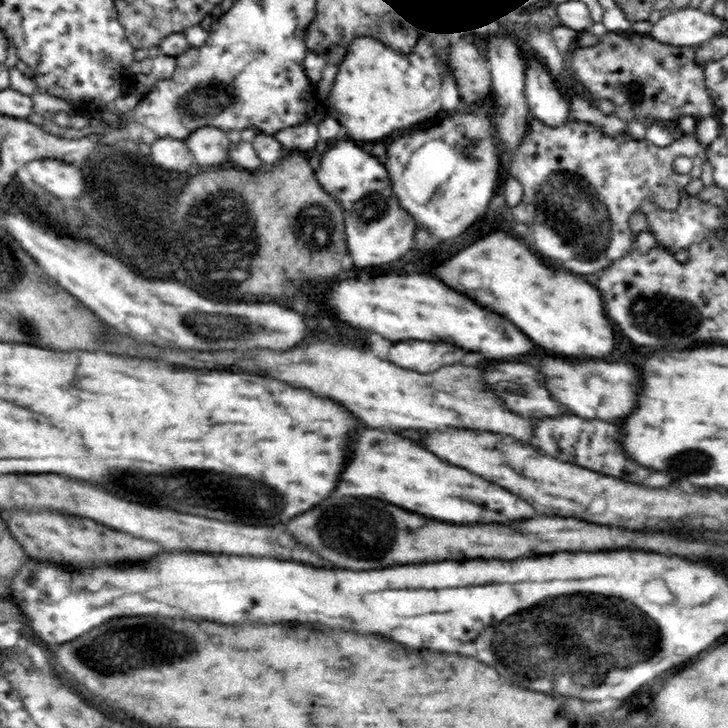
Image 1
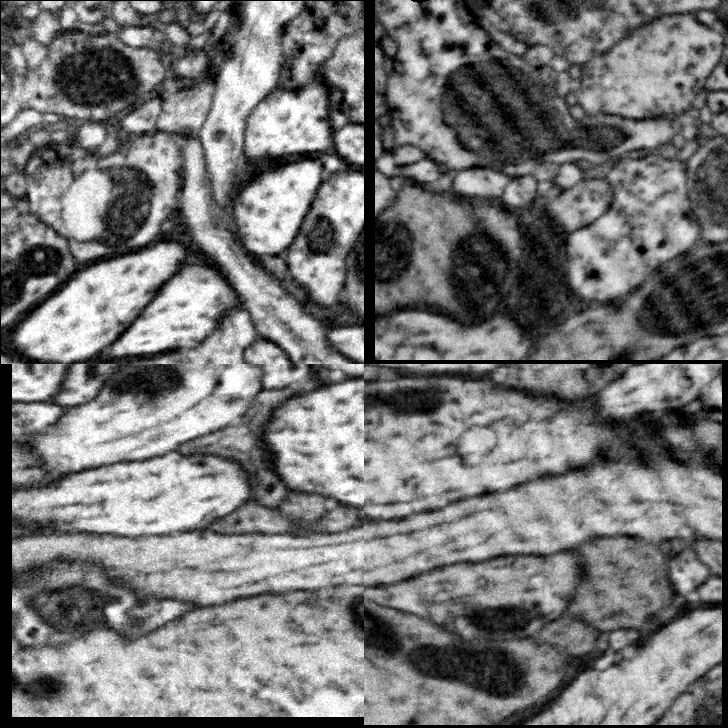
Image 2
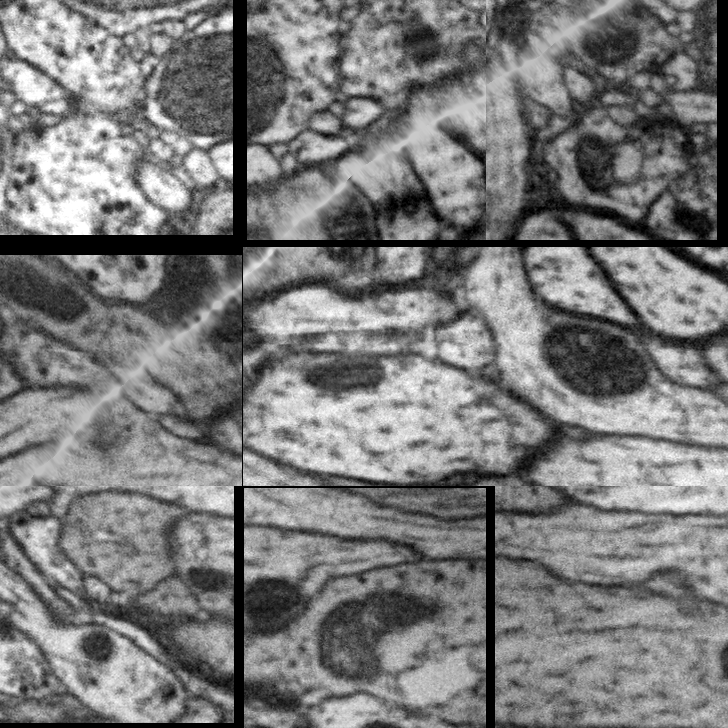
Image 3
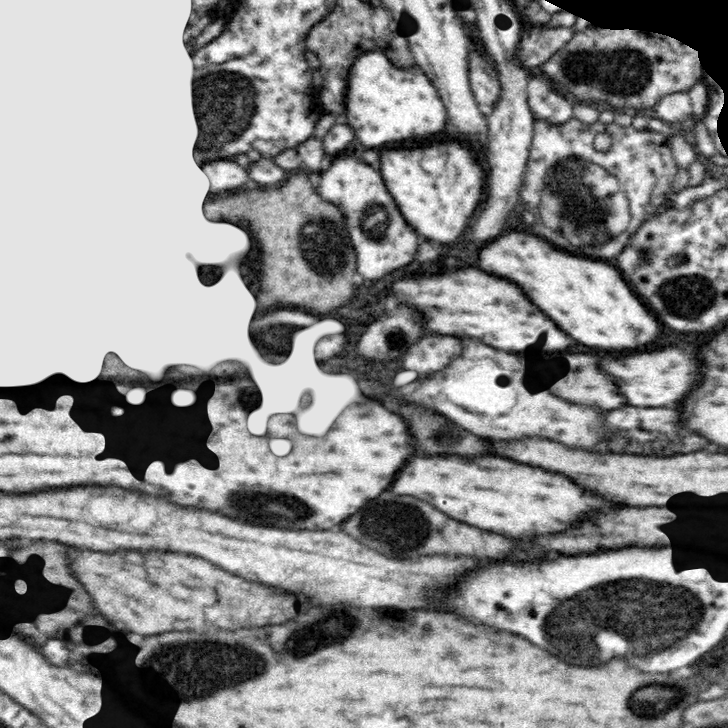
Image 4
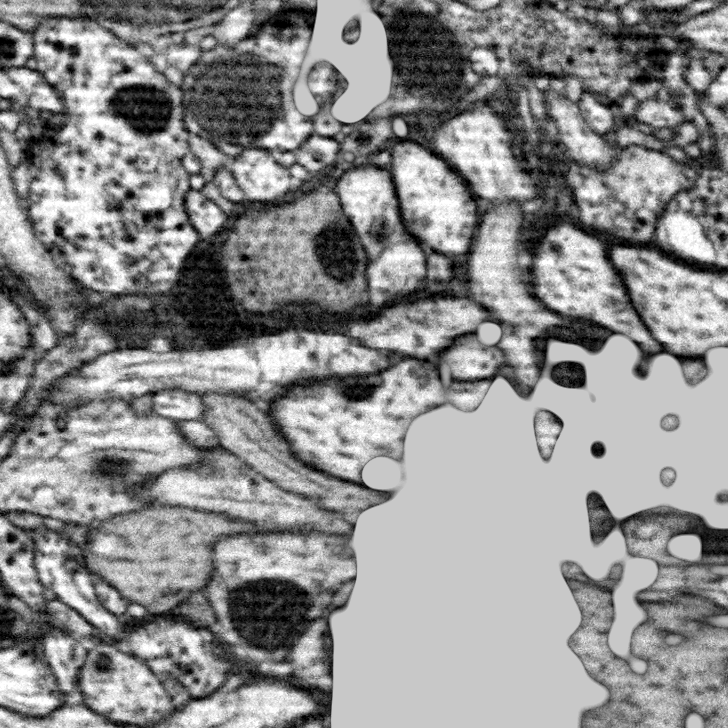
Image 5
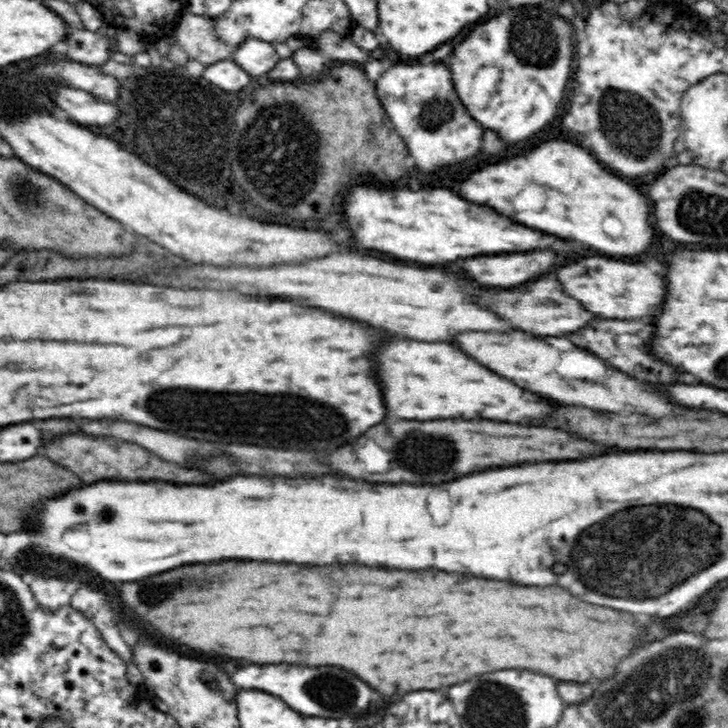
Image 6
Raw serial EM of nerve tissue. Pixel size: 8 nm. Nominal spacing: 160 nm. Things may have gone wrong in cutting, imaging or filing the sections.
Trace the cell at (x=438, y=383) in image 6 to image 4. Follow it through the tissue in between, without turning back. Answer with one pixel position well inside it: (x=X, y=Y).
(x=517, y=500)

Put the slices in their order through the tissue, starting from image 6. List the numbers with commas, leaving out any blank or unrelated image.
6, 1, 4, 2, 3, 5

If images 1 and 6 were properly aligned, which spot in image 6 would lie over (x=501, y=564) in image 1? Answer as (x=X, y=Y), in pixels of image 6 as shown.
(x=578, y=480)

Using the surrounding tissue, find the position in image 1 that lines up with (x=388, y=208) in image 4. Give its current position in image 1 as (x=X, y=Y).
(x=381, y=213)

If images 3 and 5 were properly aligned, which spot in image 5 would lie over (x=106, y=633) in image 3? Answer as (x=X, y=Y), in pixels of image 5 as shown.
(x=109, y=644)

